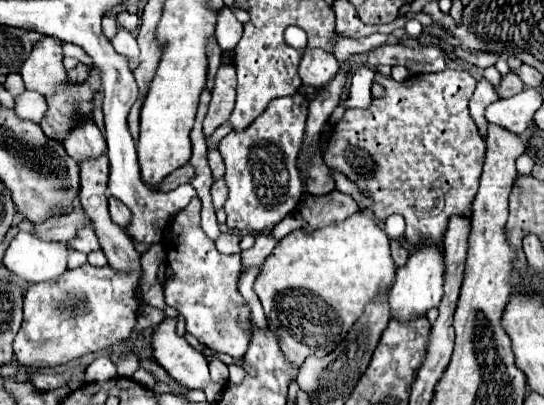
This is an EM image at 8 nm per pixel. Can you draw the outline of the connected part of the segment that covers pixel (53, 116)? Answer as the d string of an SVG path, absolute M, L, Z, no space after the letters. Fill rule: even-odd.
M44 36L40 42L34 44L28 60L22 64L22 70L20 70L20 74L24 78L24 84L26 84L26 90L36 90L36 92L44 94L46 100L48 100L48 112L44 114L44 118L40 122L40 128L44 130L44 134L48 138L54 138L54 140L64 140L66 134L74 128L76 120L92 116L92 106L94 106L92 98L102 84L100 72L90 72L90 76L84 84L68 84L66 82L66 68L62 64L62 58L64 58L62 40Z

